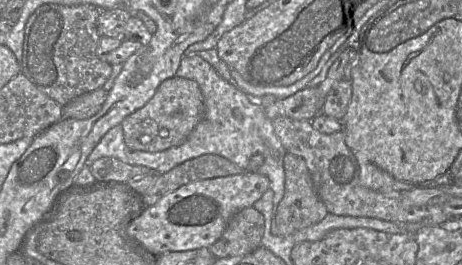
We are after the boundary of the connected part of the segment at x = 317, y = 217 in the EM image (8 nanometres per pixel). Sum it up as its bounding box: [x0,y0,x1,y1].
[271,153,328,237]

